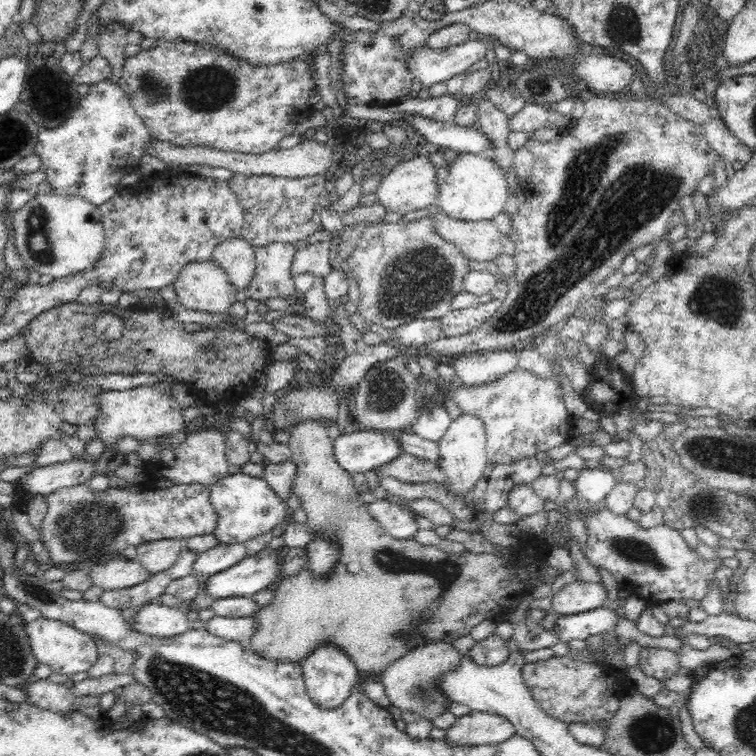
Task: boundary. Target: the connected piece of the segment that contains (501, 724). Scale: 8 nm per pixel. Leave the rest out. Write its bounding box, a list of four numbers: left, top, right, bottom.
[445,711,515,746]

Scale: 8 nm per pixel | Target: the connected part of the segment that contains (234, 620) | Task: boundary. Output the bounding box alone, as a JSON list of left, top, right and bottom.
[204,615,257,642]

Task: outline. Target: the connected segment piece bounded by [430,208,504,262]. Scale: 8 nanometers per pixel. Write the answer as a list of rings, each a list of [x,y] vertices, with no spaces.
[[[430,208],[431,218],[434,220],[434,227],[436,232],[446,242],[451,242],[458,247],[458,250],[466,256],[469,260],[477,262],[492,262],[498,256],[504,254],[503,234],[497,227],[493,220],[478,220],[472,222],[471,220],[454,220],[446,216],[441,209]]]

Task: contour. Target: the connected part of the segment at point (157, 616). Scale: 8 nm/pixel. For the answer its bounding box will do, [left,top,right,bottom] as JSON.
[133,603,190,638]

